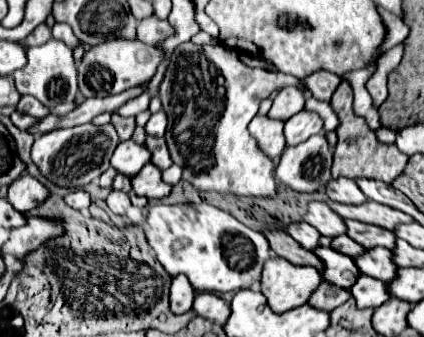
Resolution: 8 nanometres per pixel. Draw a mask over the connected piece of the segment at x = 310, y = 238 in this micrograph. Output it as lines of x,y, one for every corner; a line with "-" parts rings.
301,221
301,223
289,223
285,231
287,231
303,249
313,251
313,249
319,245
319,237
321,237
321,235
319,235
311,225
307,225
305,221

